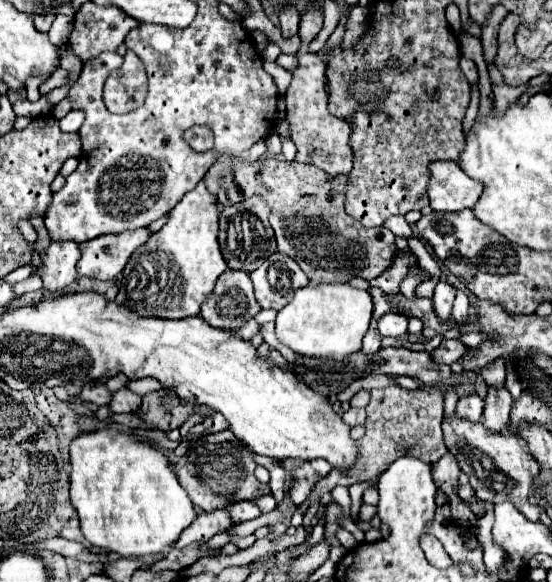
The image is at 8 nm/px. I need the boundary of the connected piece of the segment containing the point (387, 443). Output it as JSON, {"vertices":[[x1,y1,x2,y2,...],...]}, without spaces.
{"vertices":[[387,386,371,390,371,400,367,404,367,420,365,420,365,436,357,442,359,444,359,458,355,466,349,470,331,470,323,482,317,482,307,498,309,504,319,502,325,498,337,484,351,486,355,482,365,482,377,478,383,470,389,468,401,456,417,456,427,464,437,462,443,454,447,454,447,446,443,444,443,396,437,386,419,390,405,390,401,386]]}

